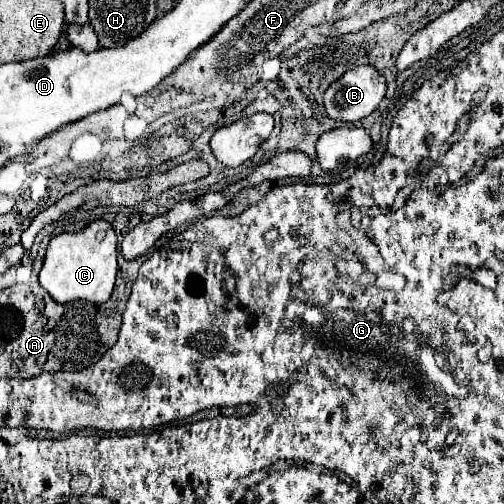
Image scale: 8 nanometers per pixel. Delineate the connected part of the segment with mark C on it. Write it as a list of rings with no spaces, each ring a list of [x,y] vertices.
[[[93,221],[81,231],[59,233],[51,237],[43,267],[39,271],[41,287],[57,301],[67,303],[75,299],[91,299],[105,303],[111,297],[117,275],[117,235],[107,221]]]

